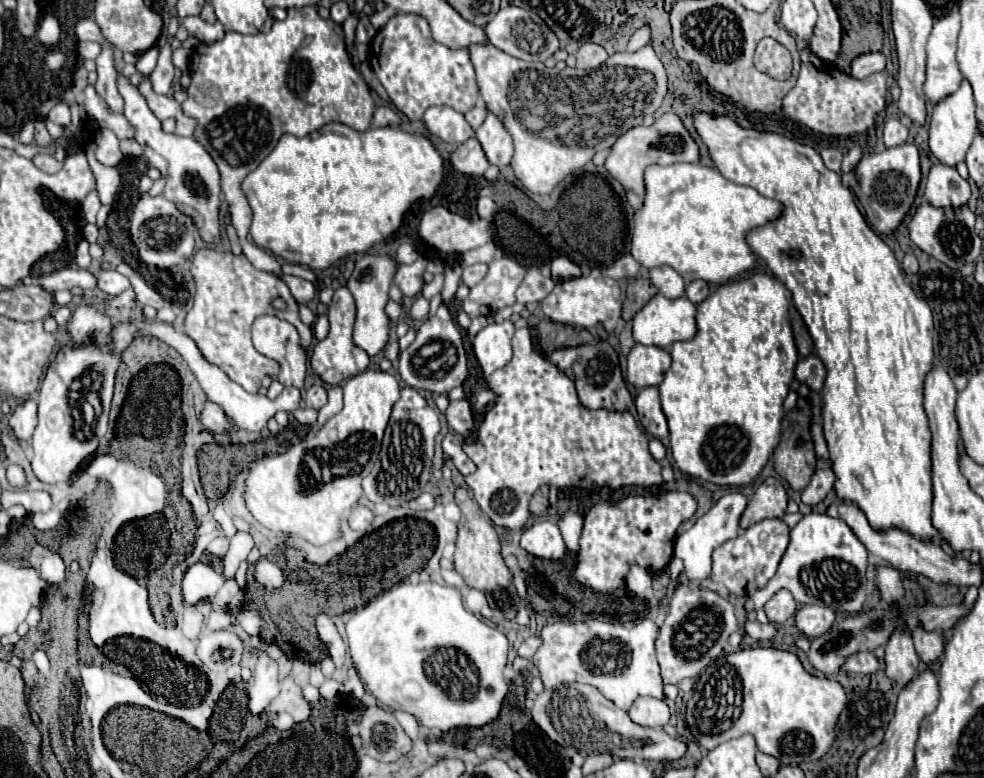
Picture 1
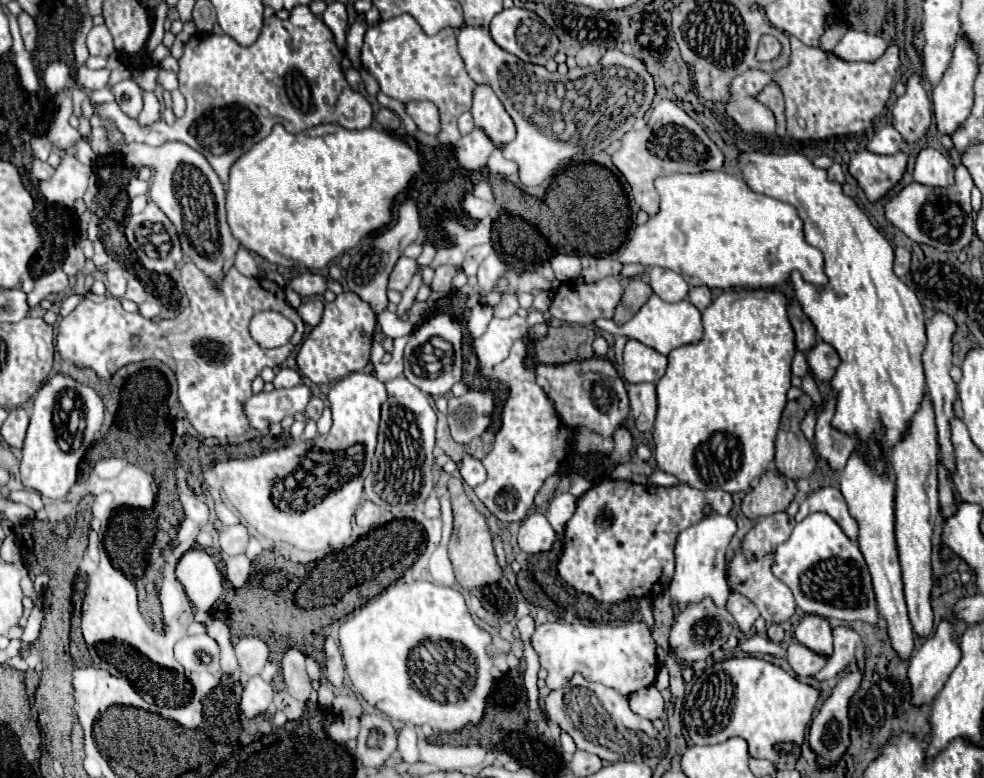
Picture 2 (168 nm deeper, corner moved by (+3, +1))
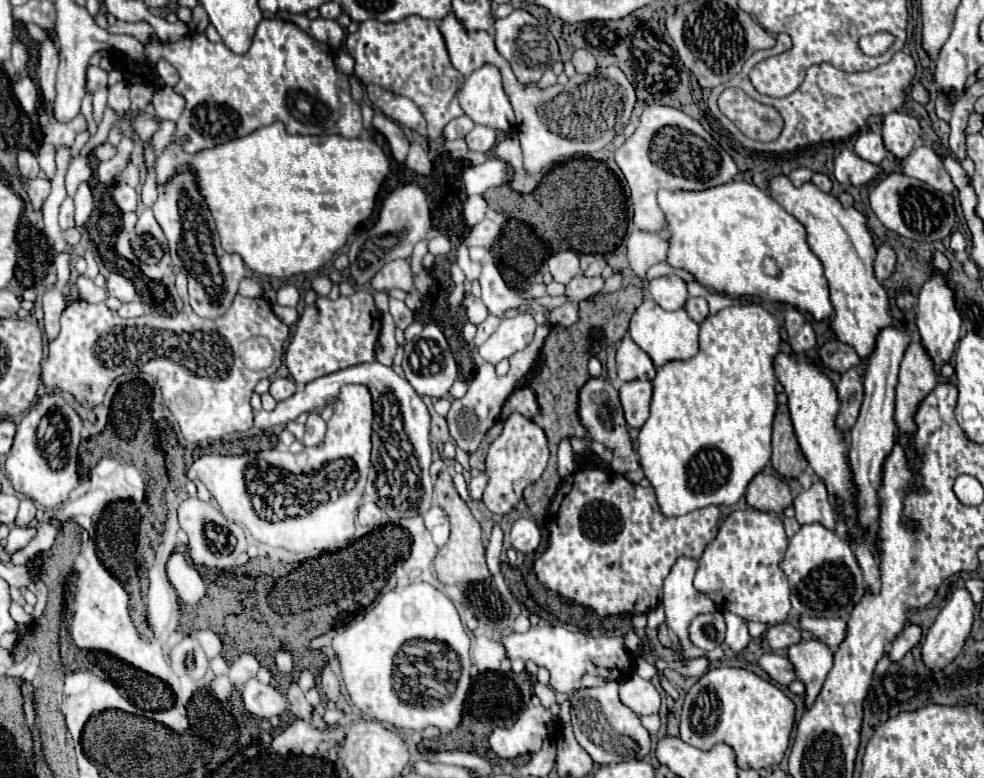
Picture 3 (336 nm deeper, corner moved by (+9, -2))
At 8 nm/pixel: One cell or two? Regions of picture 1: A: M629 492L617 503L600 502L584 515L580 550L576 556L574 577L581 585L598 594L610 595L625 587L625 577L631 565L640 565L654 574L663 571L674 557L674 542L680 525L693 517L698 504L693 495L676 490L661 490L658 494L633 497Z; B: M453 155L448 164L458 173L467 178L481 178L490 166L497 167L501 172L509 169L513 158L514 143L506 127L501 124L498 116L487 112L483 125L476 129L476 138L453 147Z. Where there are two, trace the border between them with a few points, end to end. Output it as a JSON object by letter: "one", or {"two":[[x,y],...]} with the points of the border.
{"A":"one","B":{"two":[[476,138],[483,152],[490,165]]}}

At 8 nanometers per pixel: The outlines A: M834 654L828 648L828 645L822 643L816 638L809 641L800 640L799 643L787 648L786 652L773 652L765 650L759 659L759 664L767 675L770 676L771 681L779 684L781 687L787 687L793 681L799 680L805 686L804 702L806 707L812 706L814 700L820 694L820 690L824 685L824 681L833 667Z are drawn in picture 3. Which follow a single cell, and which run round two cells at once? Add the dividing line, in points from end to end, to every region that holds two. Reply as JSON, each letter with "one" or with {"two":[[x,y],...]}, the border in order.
{"A":{"two":[[785,652],[795,668],[798,679]]}}

